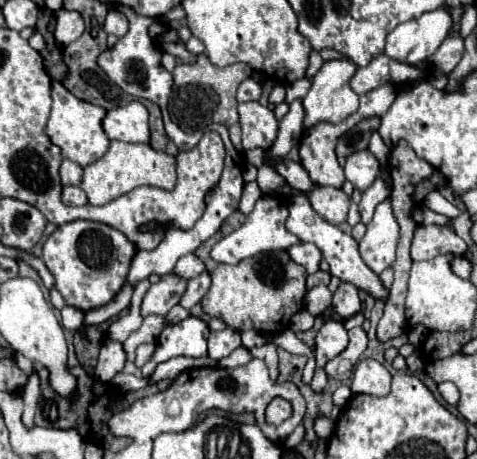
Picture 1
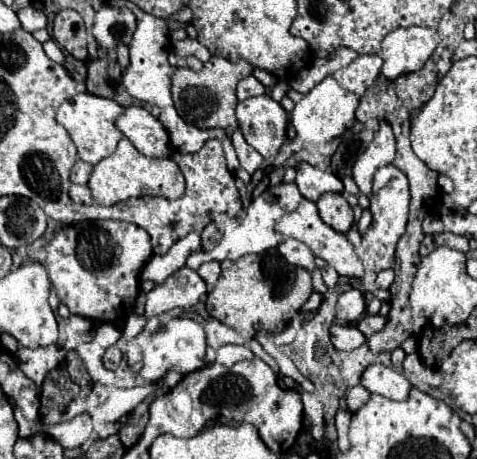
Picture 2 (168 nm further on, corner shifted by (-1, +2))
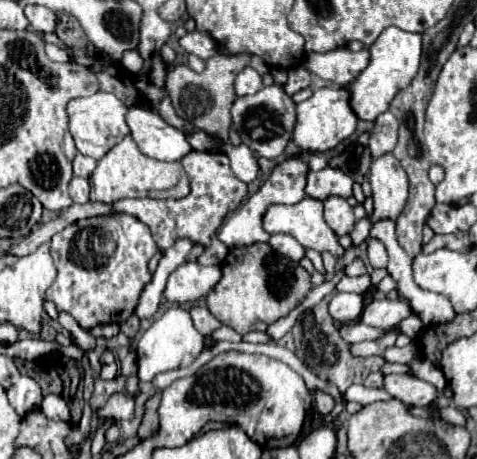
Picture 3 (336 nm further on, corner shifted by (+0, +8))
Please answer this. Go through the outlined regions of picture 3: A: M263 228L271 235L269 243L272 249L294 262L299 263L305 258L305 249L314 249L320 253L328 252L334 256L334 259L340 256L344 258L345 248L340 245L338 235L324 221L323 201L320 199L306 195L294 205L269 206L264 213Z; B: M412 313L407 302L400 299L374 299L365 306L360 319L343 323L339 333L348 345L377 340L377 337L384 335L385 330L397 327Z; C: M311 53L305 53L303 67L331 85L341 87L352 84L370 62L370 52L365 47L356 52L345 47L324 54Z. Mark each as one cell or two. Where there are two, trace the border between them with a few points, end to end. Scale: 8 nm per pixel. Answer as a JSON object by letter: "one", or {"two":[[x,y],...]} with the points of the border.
{"A":{"two":[[271,235],[276,232],[288,233],[304,249]]},"B":{"two":[[358,319],[368,325],[384,330]]},"C":"one"}

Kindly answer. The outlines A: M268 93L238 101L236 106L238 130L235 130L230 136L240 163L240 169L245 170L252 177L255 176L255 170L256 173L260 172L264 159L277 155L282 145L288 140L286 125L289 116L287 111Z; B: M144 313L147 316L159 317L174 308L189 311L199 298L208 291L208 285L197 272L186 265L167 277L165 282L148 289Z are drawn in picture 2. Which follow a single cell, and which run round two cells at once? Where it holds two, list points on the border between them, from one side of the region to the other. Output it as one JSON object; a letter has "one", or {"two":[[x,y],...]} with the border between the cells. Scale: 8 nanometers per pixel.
{"A":{"two":[[239,128],[244,139],[263,159]]},"B":"one"}

